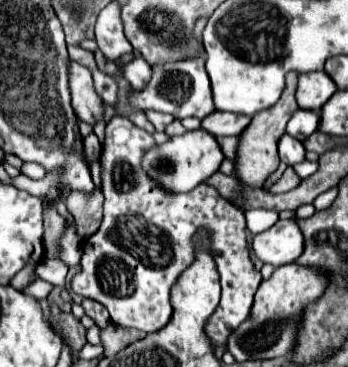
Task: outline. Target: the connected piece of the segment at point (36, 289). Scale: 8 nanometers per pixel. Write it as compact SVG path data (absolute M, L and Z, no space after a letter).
M36 279L30 287L26 287L24 289L24 293L28 293L30 297L34 297L34 299L46 299L48 297L48 293L54 289L54 285L52 283L48 283L48 281L42 281L42 279Z

